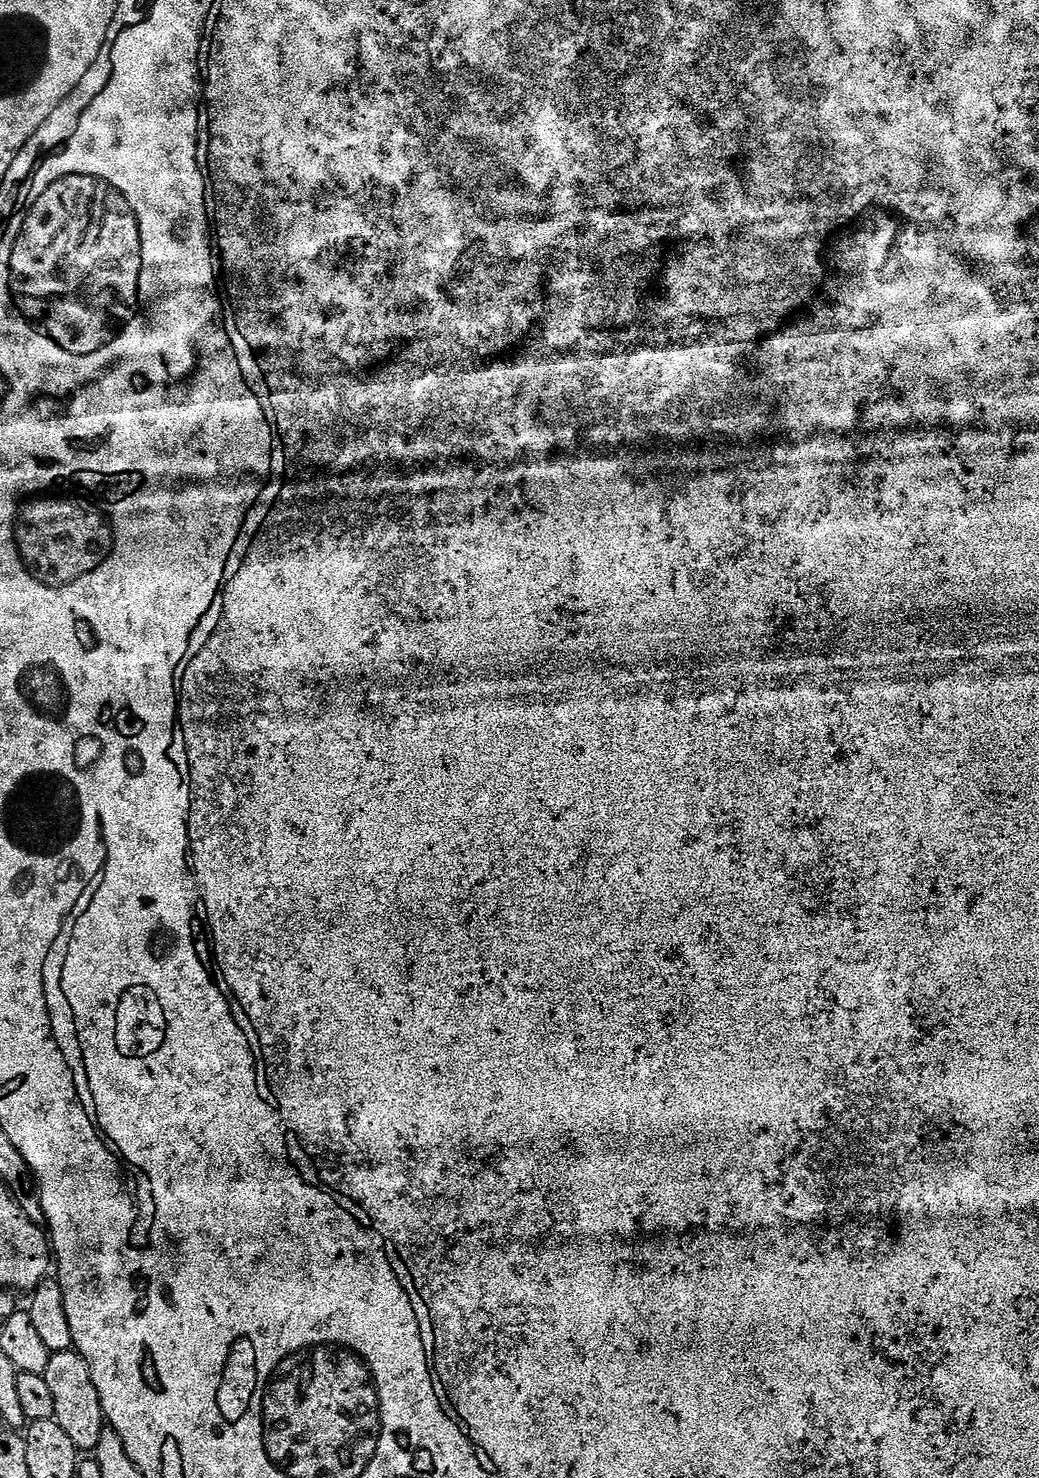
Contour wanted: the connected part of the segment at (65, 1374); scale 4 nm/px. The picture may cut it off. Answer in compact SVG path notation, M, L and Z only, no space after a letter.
M53 1352L48 1357L48 1365L43 1373L46 1386L54 1394L54 1414L58 1426L73 1440L74 1446L81 1453L91 1453L98 1446L106 1427L102 1402L98 1390L94 1390L94 1378L90 1378L90 1366L82 1359L79 1352Z

